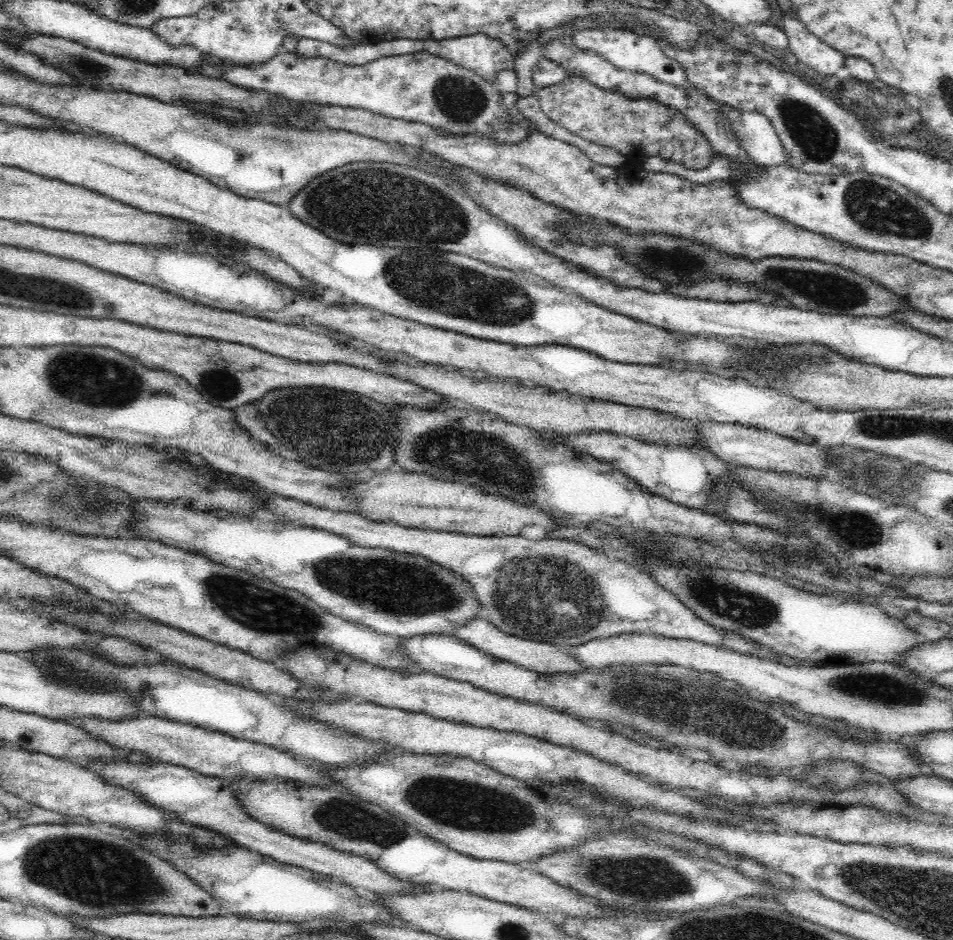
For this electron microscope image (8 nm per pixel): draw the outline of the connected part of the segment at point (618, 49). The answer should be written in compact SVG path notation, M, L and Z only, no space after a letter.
M611 27L580 31L572 37L572 45L576 49L592 51L592 53L596 53L600 58L606 59L608 63L618 67L620 70L648 74L659 82L674 86L679 90L694 90L699 92L699 94L704 94L698 87L694 87L692 83L688 82L684 67L679 62L668 58L652 37L640 35L630 30Z

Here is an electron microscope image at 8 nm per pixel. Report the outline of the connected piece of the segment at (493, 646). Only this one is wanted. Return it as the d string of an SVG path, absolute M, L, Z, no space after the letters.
M478 618L468 621L464 626L461 626L452 633L463 642L473 645L495 658L509 661L525 669L531 669L542 674L584 670L584 667L575 659L572 659L571 655L568 655L566 648L560 648L552 645L552 643L529 641L528 639L516 638L516 636L510 636L510 634L504 634L504 631L500 631L498 627L495 627L492 623L488 623L485 619Z

